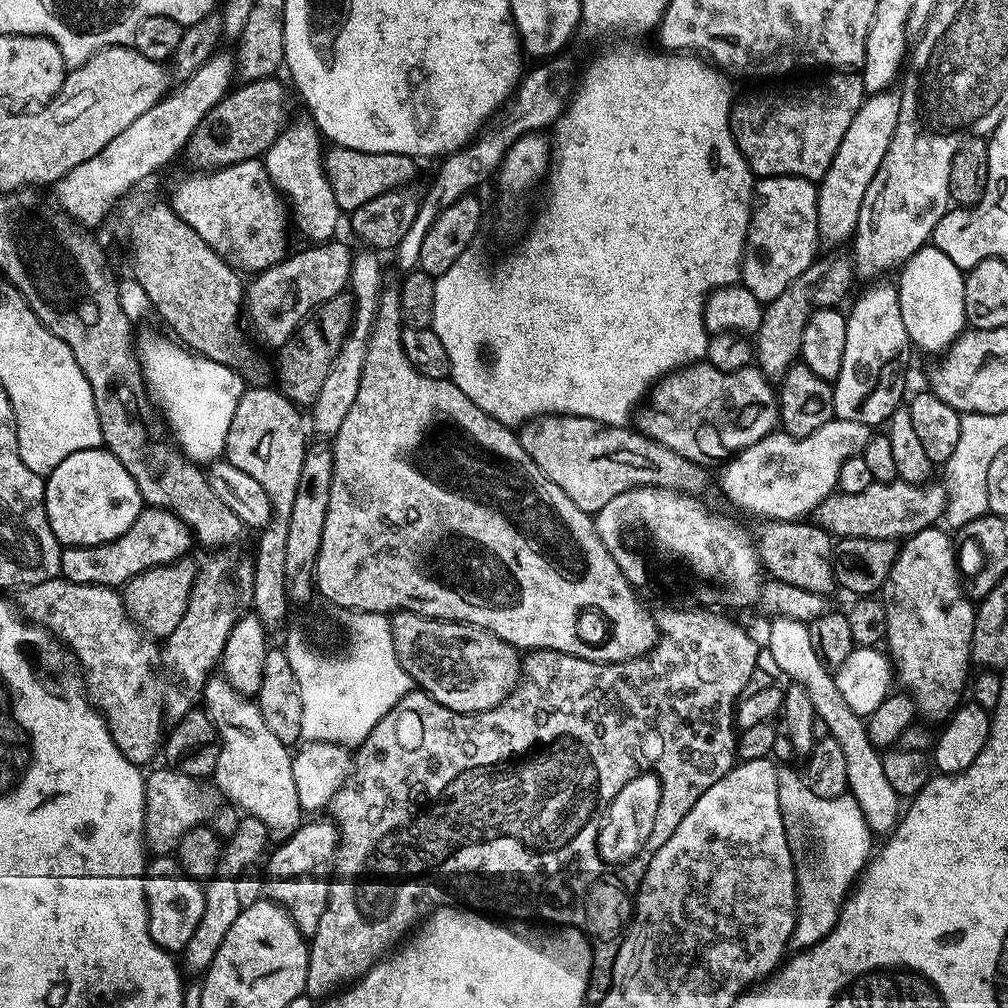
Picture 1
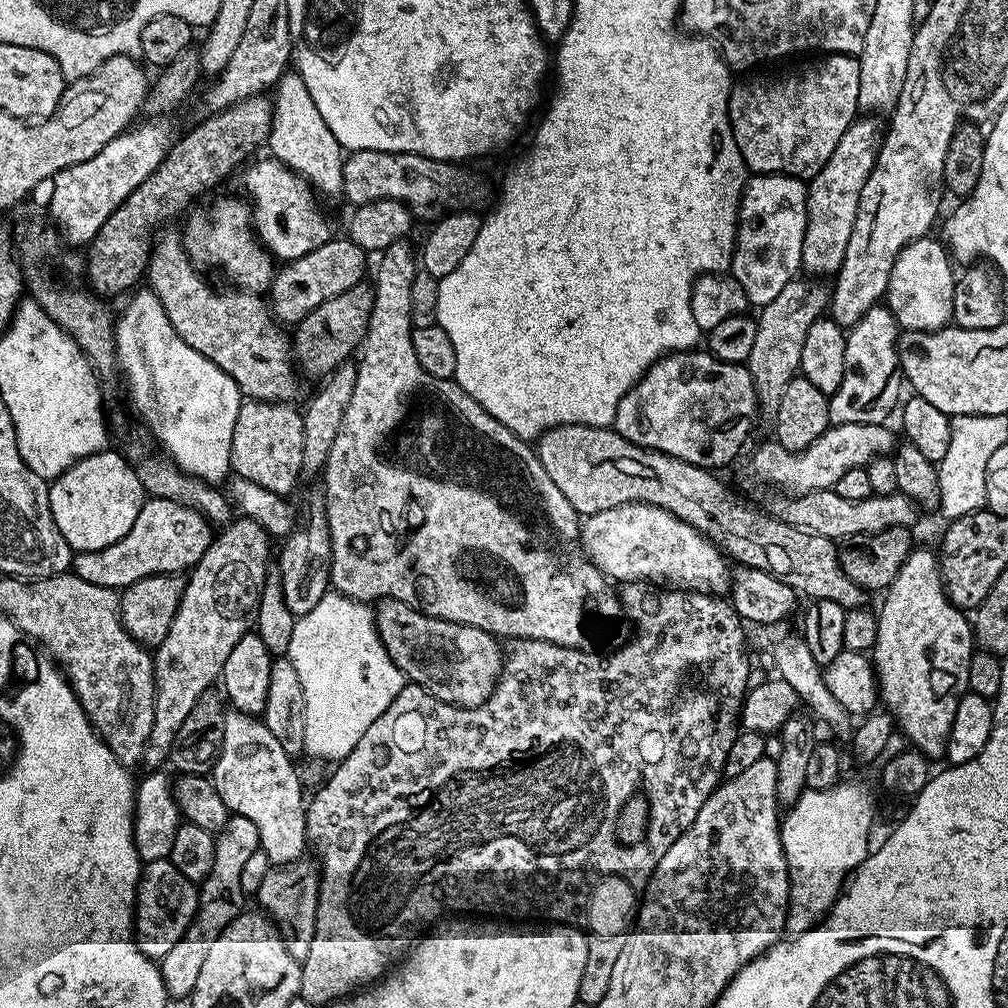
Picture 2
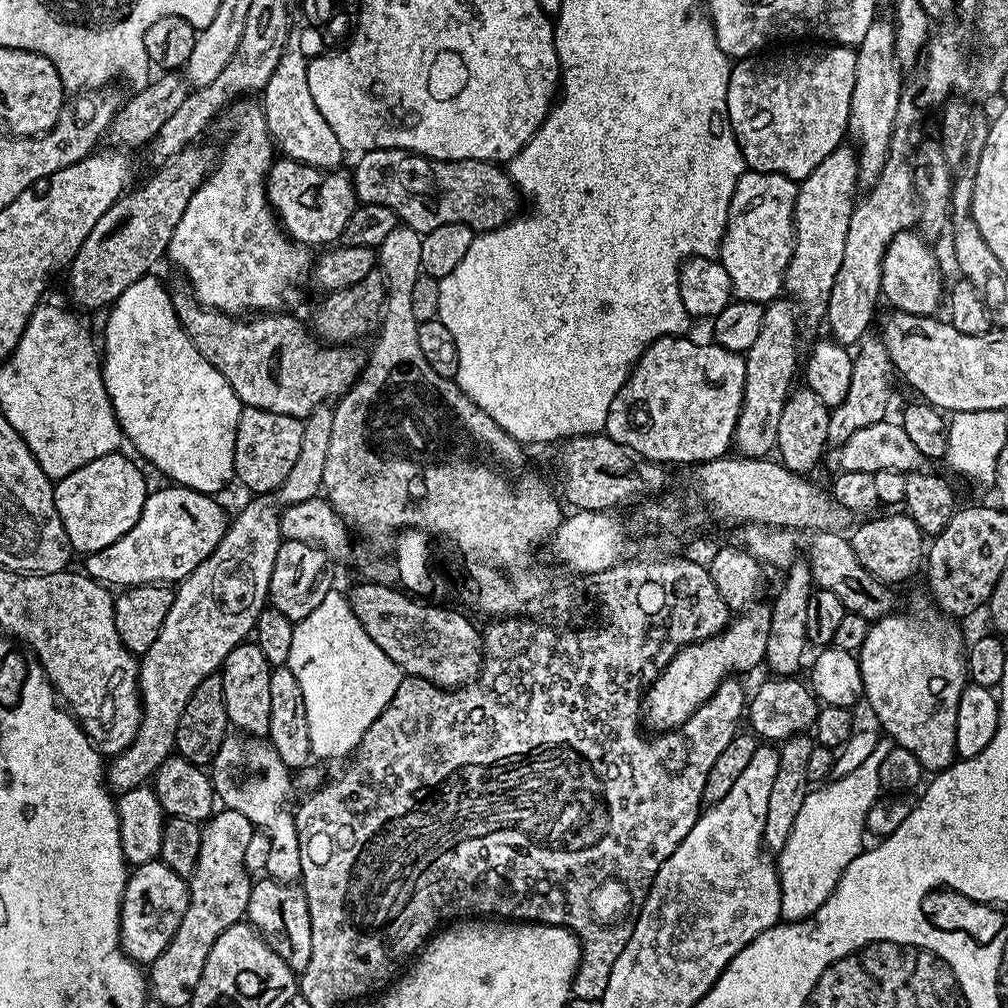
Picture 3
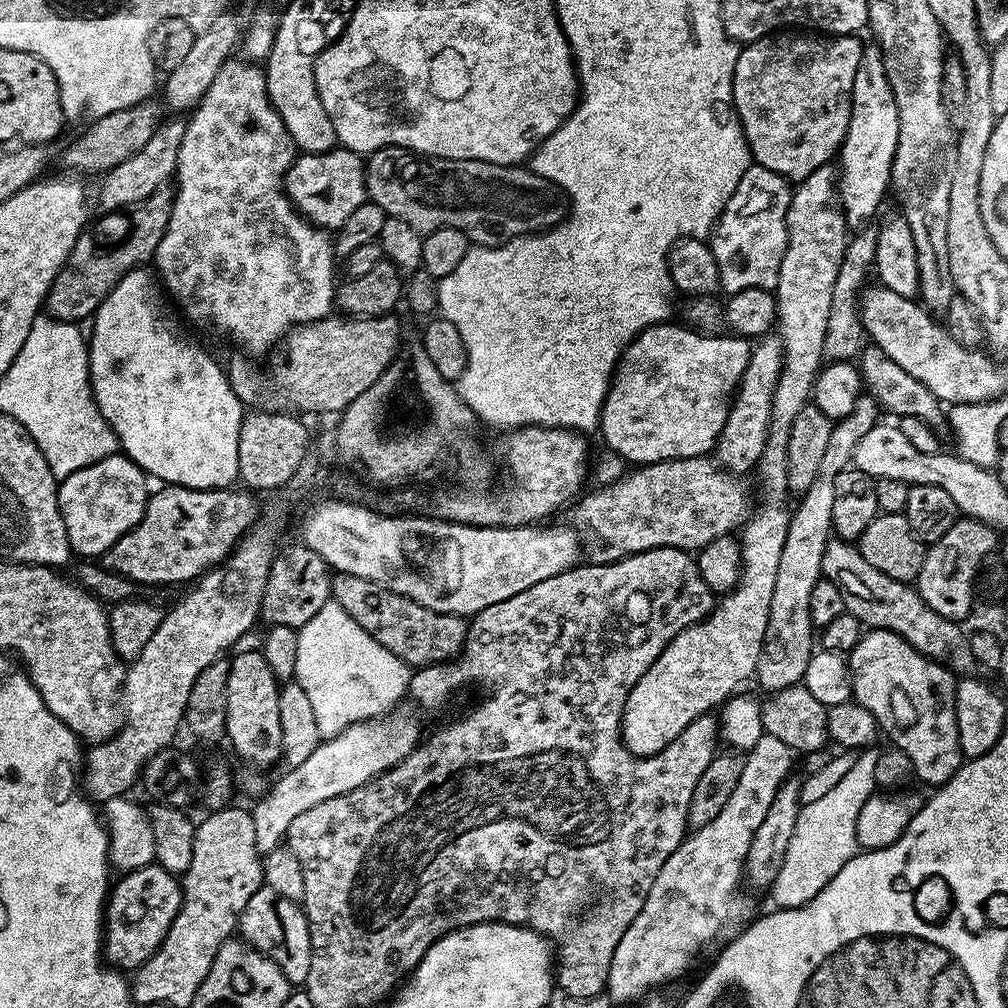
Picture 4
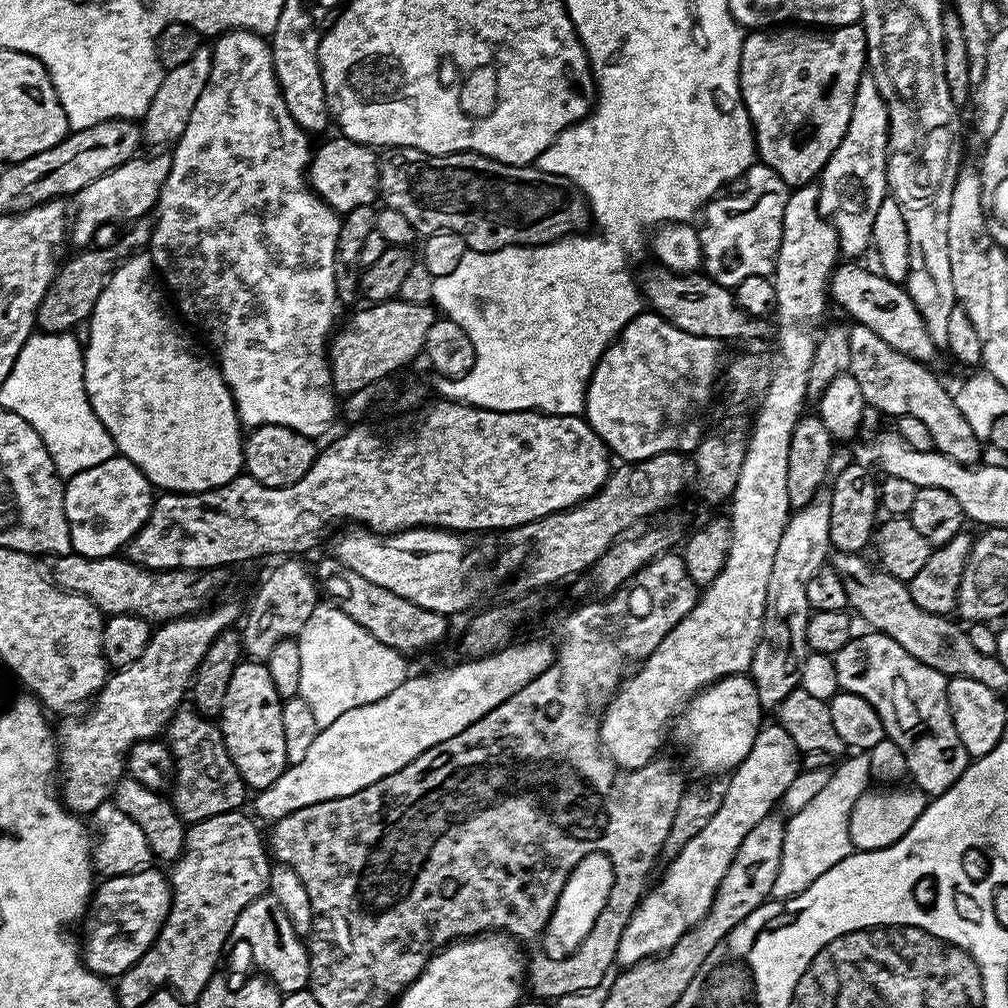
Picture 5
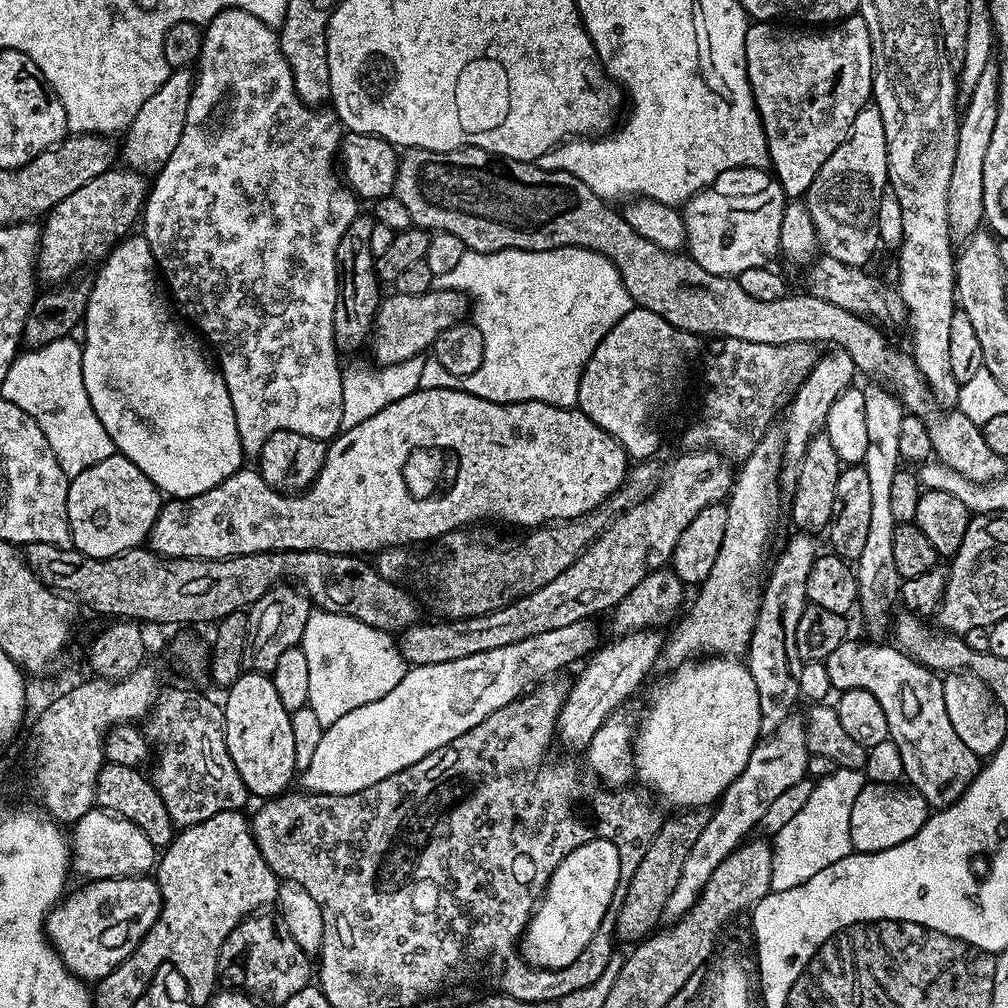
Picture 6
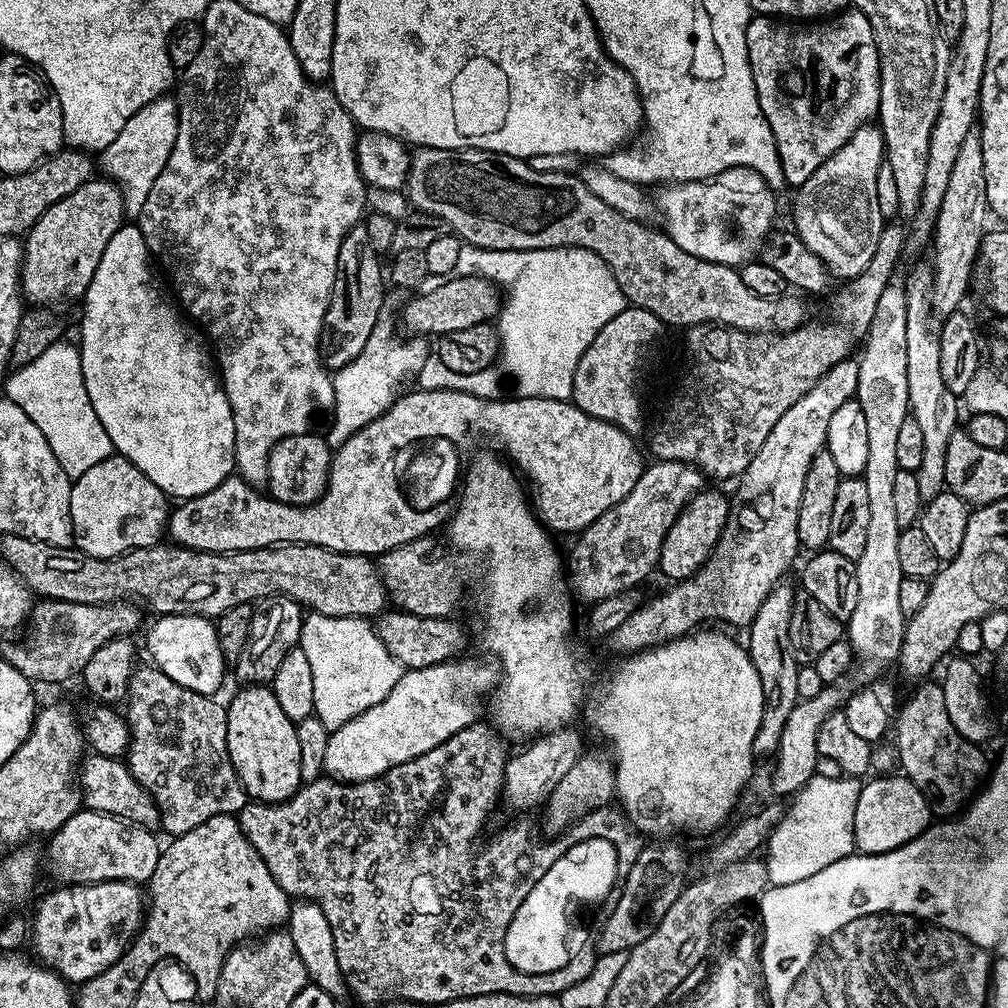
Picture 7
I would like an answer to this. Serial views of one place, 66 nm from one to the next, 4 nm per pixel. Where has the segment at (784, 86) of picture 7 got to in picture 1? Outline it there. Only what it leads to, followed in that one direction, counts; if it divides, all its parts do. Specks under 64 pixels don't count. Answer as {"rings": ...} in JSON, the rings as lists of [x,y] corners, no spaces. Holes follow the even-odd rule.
{"rings":[[[840,70],[825,76],[828,76],[825,80],[810,85],[797,96],[768,96],[765,100],[737,99],[733,103],[728,119],[732,124],[732,137],[757,177],[800,176],[804,180],[818,182],[826,170],[830,170],[830,162],[834,162],[834,154],[838,154],[838,146],[842,146],[842,138],[854,114],[858,114],[864,105],[866,93],[863,79],[851,71]]]}

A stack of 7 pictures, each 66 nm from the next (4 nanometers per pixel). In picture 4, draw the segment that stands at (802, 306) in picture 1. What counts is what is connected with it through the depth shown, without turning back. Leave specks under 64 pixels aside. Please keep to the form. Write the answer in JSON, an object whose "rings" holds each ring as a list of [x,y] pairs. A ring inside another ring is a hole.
{"rings":[[[779,335],[761,336],[755,341],[750,362],[740,379],[740,386],[734,393],[732,407],[728,409],[726,426],[714,449],[714,459],[721,468],[737,474],[748,474],[760,463],[762,450],[766,450],[766,438],[772,421],[772,403],[778,378],[784,365],[784,343]]]}

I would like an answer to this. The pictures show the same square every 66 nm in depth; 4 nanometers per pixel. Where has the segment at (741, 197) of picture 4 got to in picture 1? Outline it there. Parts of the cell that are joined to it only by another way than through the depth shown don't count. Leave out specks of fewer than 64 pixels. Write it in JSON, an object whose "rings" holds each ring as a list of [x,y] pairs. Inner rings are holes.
{"rings":[[[766,176],[755,181],[740,280],[761,302],[778,298],[778,294],[782,294],[782,290],[786,290],[786,286],[817,259],[816,247],[821,247],[822,241],[818,234],[816,189],[813,181],[800,176]]]}

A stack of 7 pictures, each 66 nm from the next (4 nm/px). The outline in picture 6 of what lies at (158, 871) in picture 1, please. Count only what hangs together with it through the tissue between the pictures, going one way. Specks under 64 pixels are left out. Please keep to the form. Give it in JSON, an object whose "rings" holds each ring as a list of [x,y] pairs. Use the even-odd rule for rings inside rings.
{"rings":[[[151,875],[119,876],[109,880],[90,880],[81,883],[77,892],[69,891],[59,904],[53,906],[48,912],[46,931],[48,943],[59,954],[60,960],[71,970],[79,980],[85,982],[99,982],[110,974],[110,970],[117,968],[146,938],[150,926],[160,916],[160,887],[156,885]]]}

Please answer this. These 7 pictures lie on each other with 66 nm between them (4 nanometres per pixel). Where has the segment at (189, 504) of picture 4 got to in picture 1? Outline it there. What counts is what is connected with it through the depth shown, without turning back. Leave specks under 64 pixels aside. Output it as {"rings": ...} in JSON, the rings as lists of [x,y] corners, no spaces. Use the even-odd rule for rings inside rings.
{"rings":[[[141,508],[134,526],[109,544],[91,544],[65,547],[60,553],[60,576],[75,584],[101,584],[119,589],[130,578],[142,574],[159,564],[172,564],[185,559],[194,548],[192,530],[174,514],[161,508]]]}

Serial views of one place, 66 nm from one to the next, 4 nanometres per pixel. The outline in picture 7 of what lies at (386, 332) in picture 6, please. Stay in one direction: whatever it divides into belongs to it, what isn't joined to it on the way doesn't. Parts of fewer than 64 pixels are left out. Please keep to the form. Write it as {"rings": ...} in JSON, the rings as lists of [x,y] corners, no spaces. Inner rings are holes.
{"rings":[[[457,276],[441,279],[425,296],[416,296],[412,301],[405,303],[402,308],[402,324],[409,328],[412,334],[428,334],[424,332],[433,332],[433,337],[439,338],[450,334],[454,330],[470,330],[470,326],[487,324],[500,315],[500,305],[502,303],[501,289],[497,288],[492,281],[481,276]]]}

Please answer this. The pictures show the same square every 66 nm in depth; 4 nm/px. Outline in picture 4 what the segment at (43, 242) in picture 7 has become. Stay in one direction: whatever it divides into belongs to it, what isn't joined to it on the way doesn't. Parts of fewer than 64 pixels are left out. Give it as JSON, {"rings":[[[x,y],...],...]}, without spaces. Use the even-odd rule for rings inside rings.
{"rings":[[[168,118],[160,125],[160,129],[134,154],[134,158],[126,158],[118,166],[114,166],[109,172],[103,173],[100,184],[100,204],[103,211],[108,214],[117,210],[128,210],[139,204],[150,194],[154,194],[158,189],[165,187],[176,175],[176,163],[178,162],[178,150],[182,146],[184,137],[185,121],[180,118]]]}

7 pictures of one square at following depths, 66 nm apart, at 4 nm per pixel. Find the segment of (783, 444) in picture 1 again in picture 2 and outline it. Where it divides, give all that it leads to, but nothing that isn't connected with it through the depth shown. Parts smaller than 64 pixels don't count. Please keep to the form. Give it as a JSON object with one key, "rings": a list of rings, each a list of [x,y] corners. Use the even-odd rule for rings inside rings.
{"rings":[[[887,423],[830,426],[809,448],[801,452],[791,452],[780,444],[769,442],[753,454],[752,472],[768,484],[777,484],[779,491],[784,494],[801,496],[807,492],[820,492],[824,488],[835,489],[838,478],[842,478],[846,470],[867,468],[871,460],[887,456],[897,447],[898,436],[896,440],[888,427]]]}

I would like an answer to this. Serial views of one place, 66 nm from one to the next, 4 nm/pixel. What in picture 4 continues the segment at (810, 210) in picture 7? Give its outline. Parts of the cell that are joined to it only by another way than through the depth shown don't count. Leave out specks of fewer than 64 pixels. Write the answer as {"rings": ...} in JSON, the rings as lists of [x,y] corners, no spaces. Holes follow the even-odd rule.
{"rings":[[[865,47],[858,74],[854,74],[852,113],[846,138],[838,153],[838,207],[852,226],[864,226],[880,208],[892,183],[892,159],[898,146],[898,106],[886,78],[879,48]]]}

